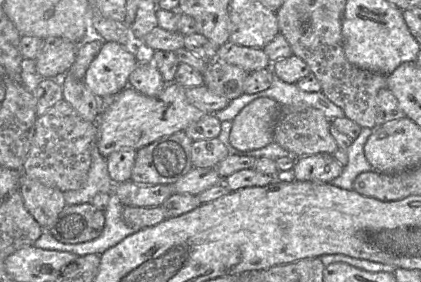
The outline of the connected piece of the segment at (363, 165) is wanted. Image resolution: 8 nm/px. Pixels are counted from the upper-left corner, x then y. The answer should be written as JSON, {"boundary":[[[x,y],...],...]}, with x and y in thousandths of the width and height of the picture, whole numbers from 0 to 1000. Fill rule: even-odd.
{"boundary":[[[860,454],[853,482],[836,500],[834,518],[824,532],[824,585],[817,592],[810,621],[786,642],[786,652],[812,670],[836,674],[841,638],[853,617],[886,603],[865,550],[865,514],[884,472],[886,457]]]}

